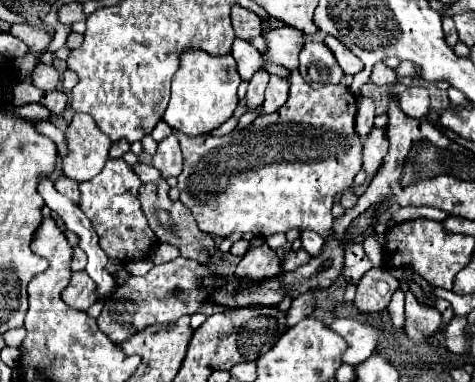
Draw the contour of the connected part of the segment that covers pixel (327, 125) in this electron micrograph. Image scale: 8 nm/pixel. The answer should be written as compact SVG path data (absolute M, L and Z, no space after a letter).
M293 69L289 83L289 99L285 105L277 109L277 113L259 115L245 129L235 129L223 137L187 137L175 131L183 149L183 173L177 177L177 189L181 191L179 199L193 213L197 227L203 233L229 237L239 231L255 237L269 237L294 228L301 231L313 229L321 237L329 237L333 233L333 199L337 193L347 191L353 185L353 177L361 169L363 143L353 127L357 101L343 85L311 89L297 69Z

